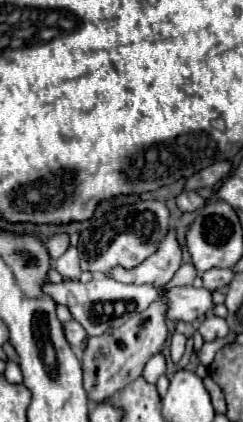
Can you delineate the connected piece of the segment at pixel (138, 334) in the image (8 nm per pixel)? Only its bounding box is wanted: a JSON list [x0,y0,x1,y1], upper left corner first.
[82,261,198,403]

